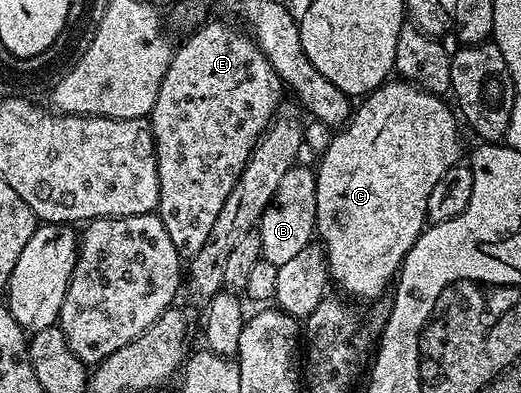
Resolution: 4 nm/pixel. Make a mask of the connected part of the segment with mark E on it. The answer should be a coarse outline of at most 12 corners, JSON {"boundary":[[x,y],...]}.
{"boundary":[[200,25],[149,115],[161,224],[201,252],[285,87]]}

